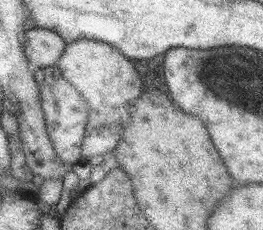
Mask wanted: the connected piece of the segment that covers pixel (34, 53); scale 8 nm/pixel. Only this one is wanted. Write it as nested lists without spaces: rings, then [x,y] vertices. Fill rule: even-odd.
[[[40,27],[26,30],[24,52],[27,59],[40,68],[55,66],[61,57],[66,41],[50,29]]]

